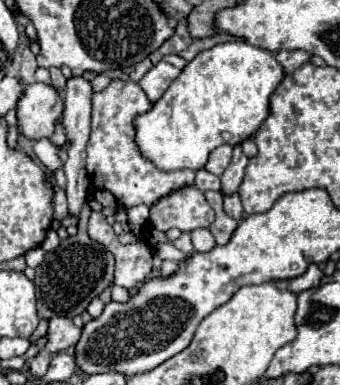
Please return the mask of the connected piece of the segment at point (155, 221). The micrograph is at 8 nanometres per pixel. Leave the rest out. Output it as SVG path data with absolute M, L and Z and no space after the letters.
M186 186L152 204L150 222L152 228L162 232L168 232L170 228L192 232L196 228L210 228L214 222L214 210L196 186Z

